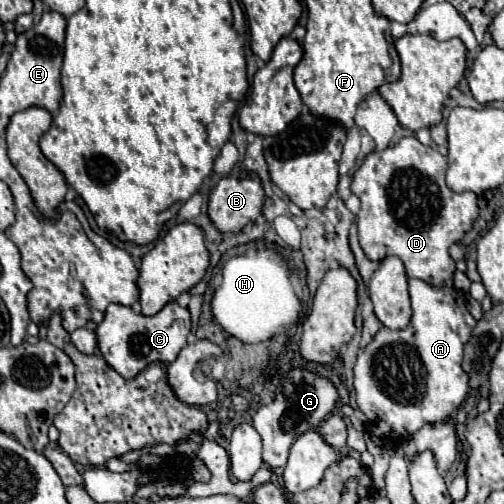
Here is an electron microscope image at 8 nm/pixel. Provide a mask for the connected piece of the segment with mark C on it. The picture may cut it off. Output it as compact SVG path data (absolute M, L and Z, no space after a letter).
M169 302L155 316L135 314L127 306L109 304L105 310L103 322L97 326L97 352L117 370L123 378L135 378L151 362L171 364L181 348L185 346L187 334L191 332L191 320L187 308L181 308L177 302Z

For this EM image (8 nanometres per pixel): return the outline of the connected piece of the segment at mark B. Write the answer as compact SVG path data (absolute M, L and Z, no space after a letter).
M223 178L213 188L209 196L209 218L215 224L215 228L223 234L237 234L245 228L245 224L251 224L257 220L263 208L263 188L259 178Z

